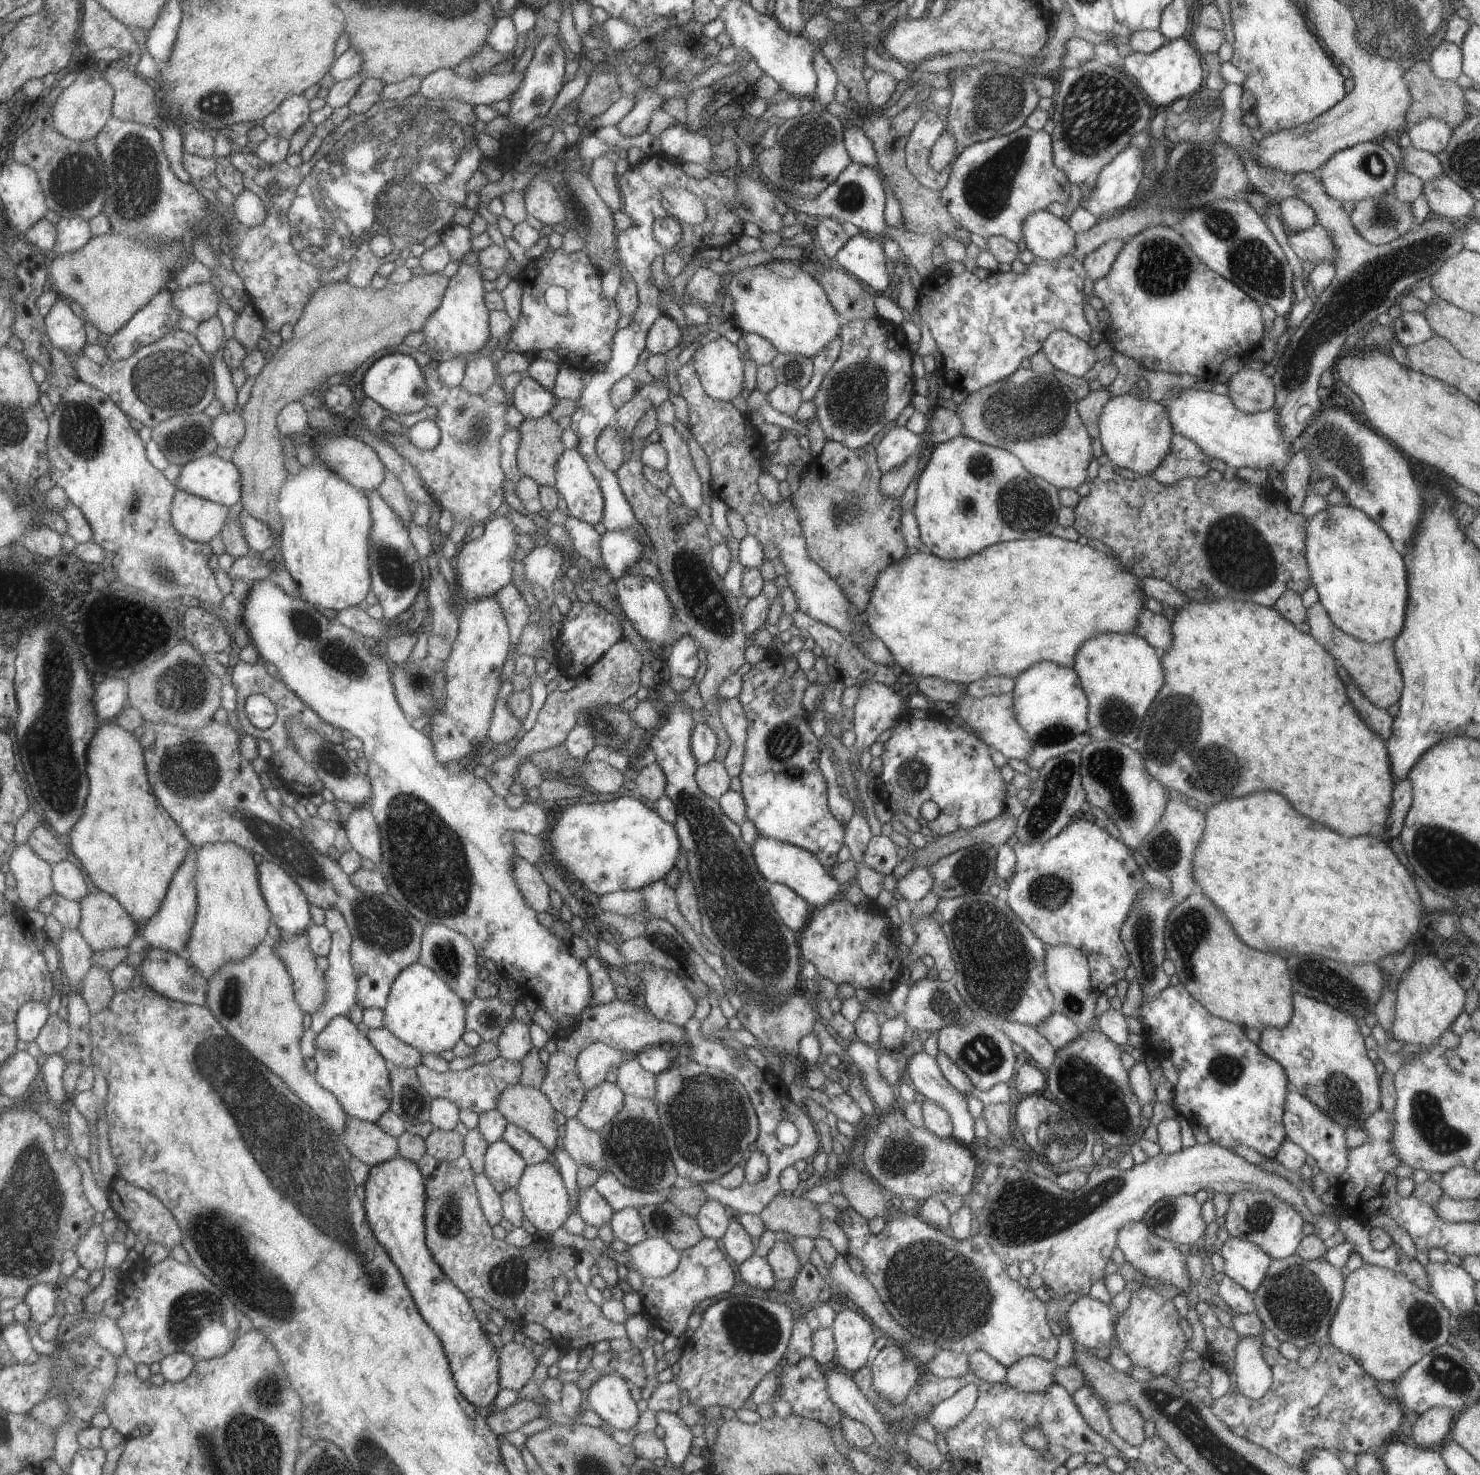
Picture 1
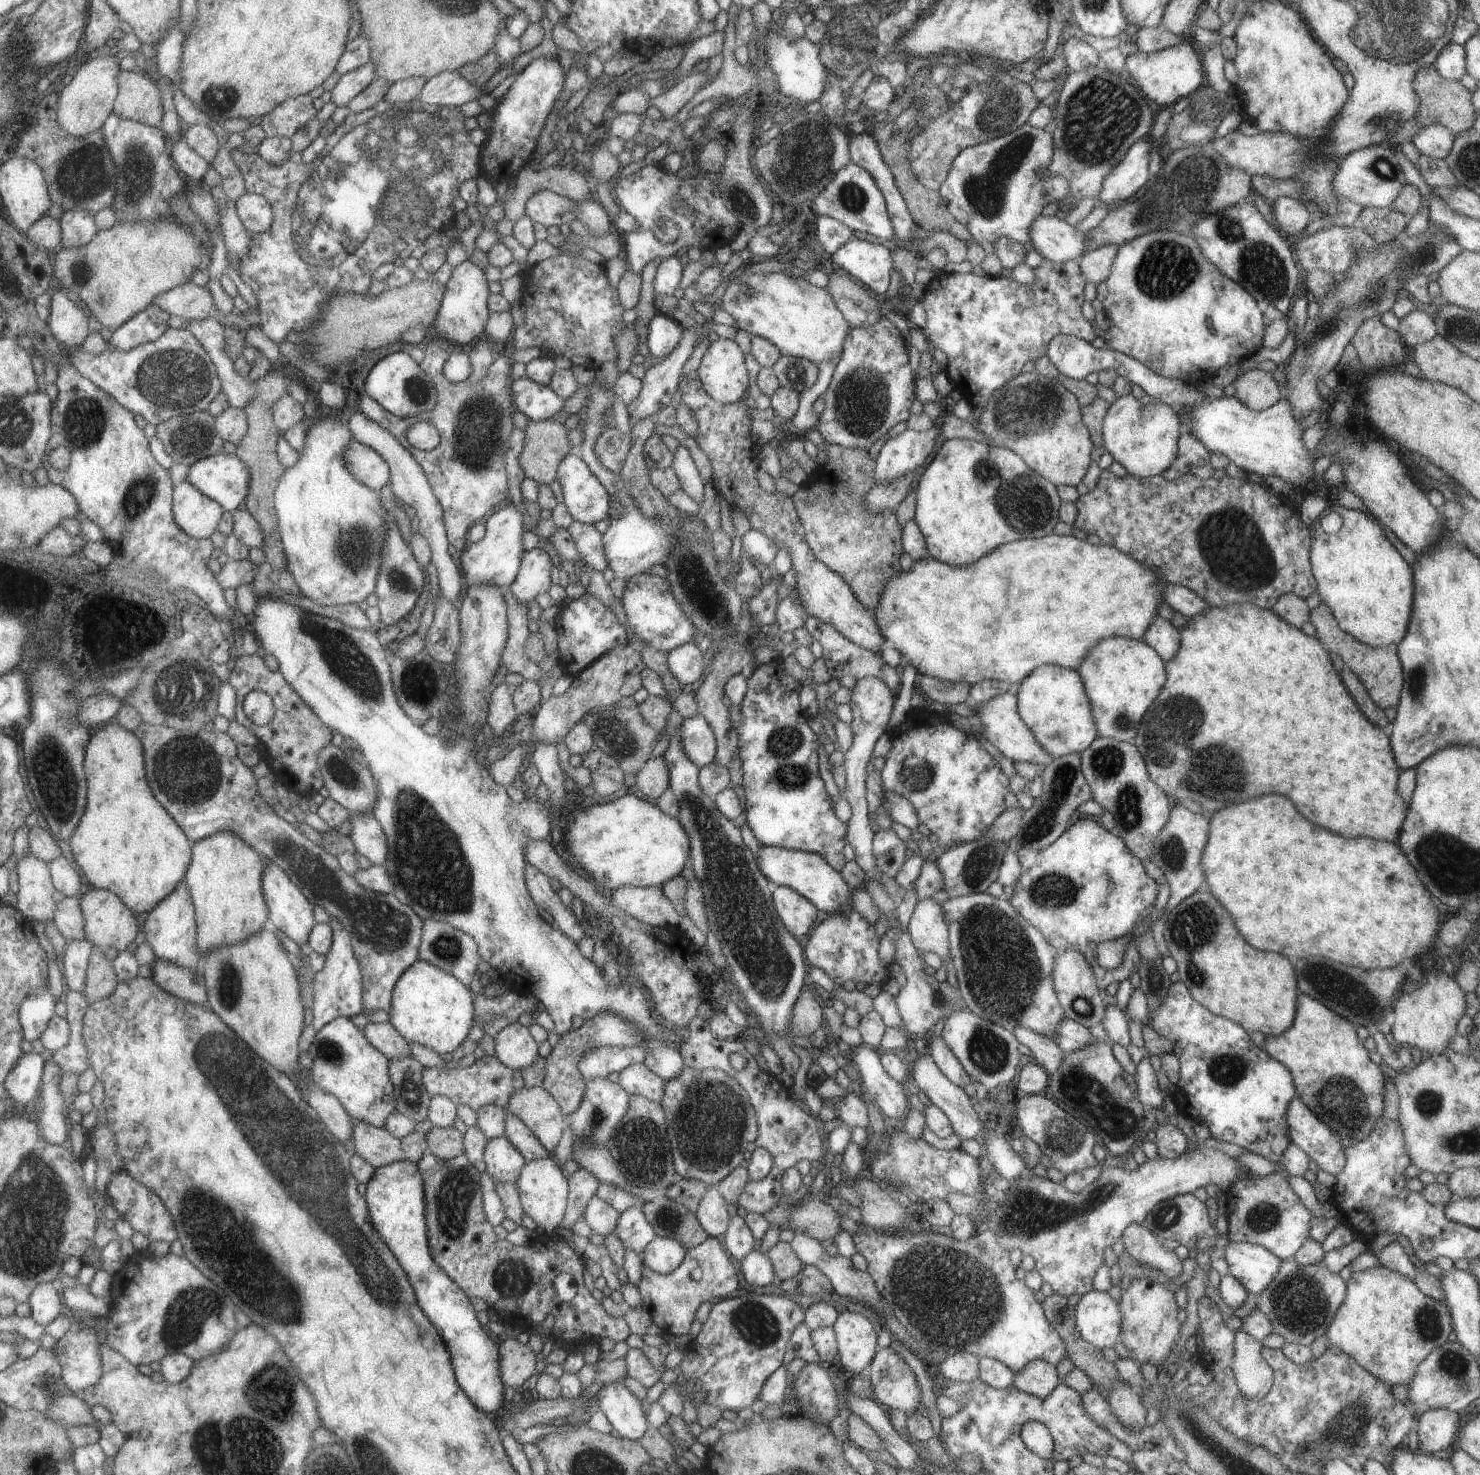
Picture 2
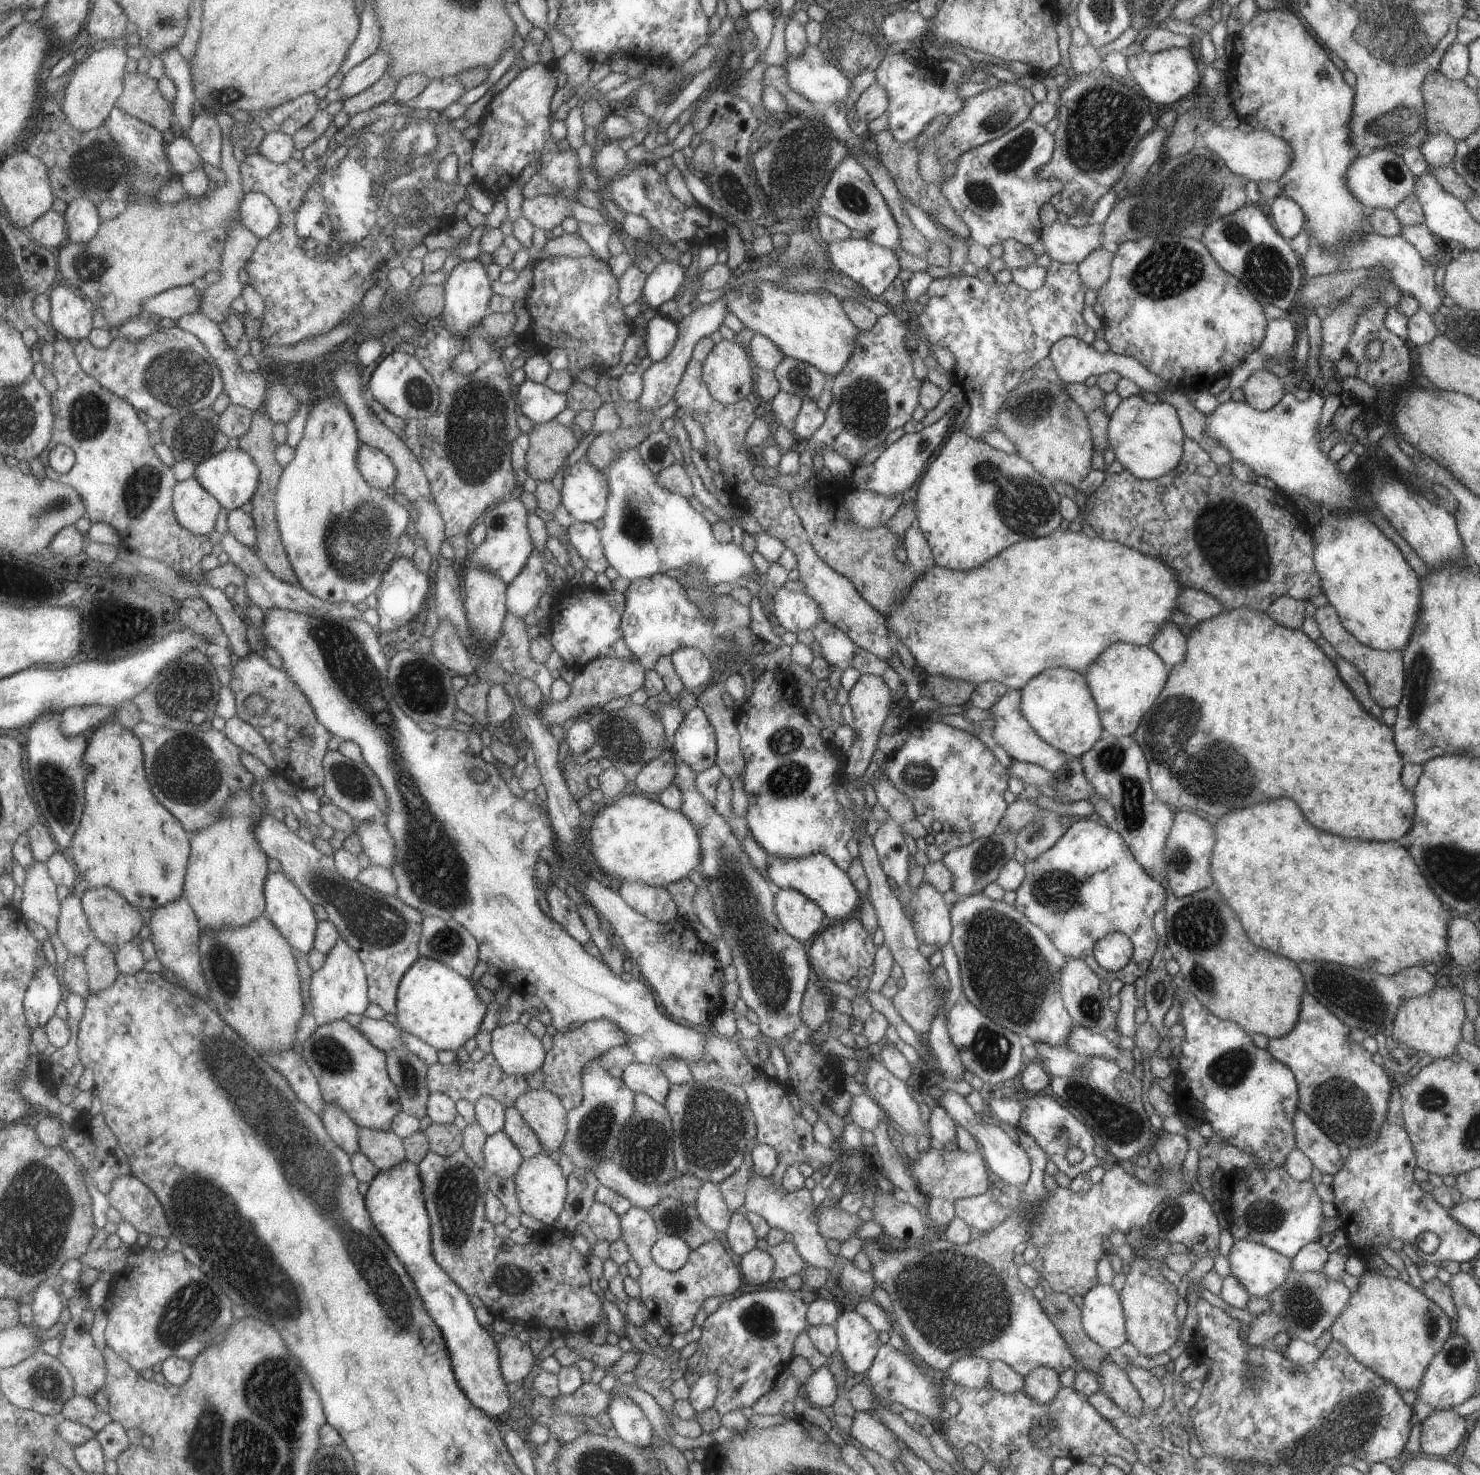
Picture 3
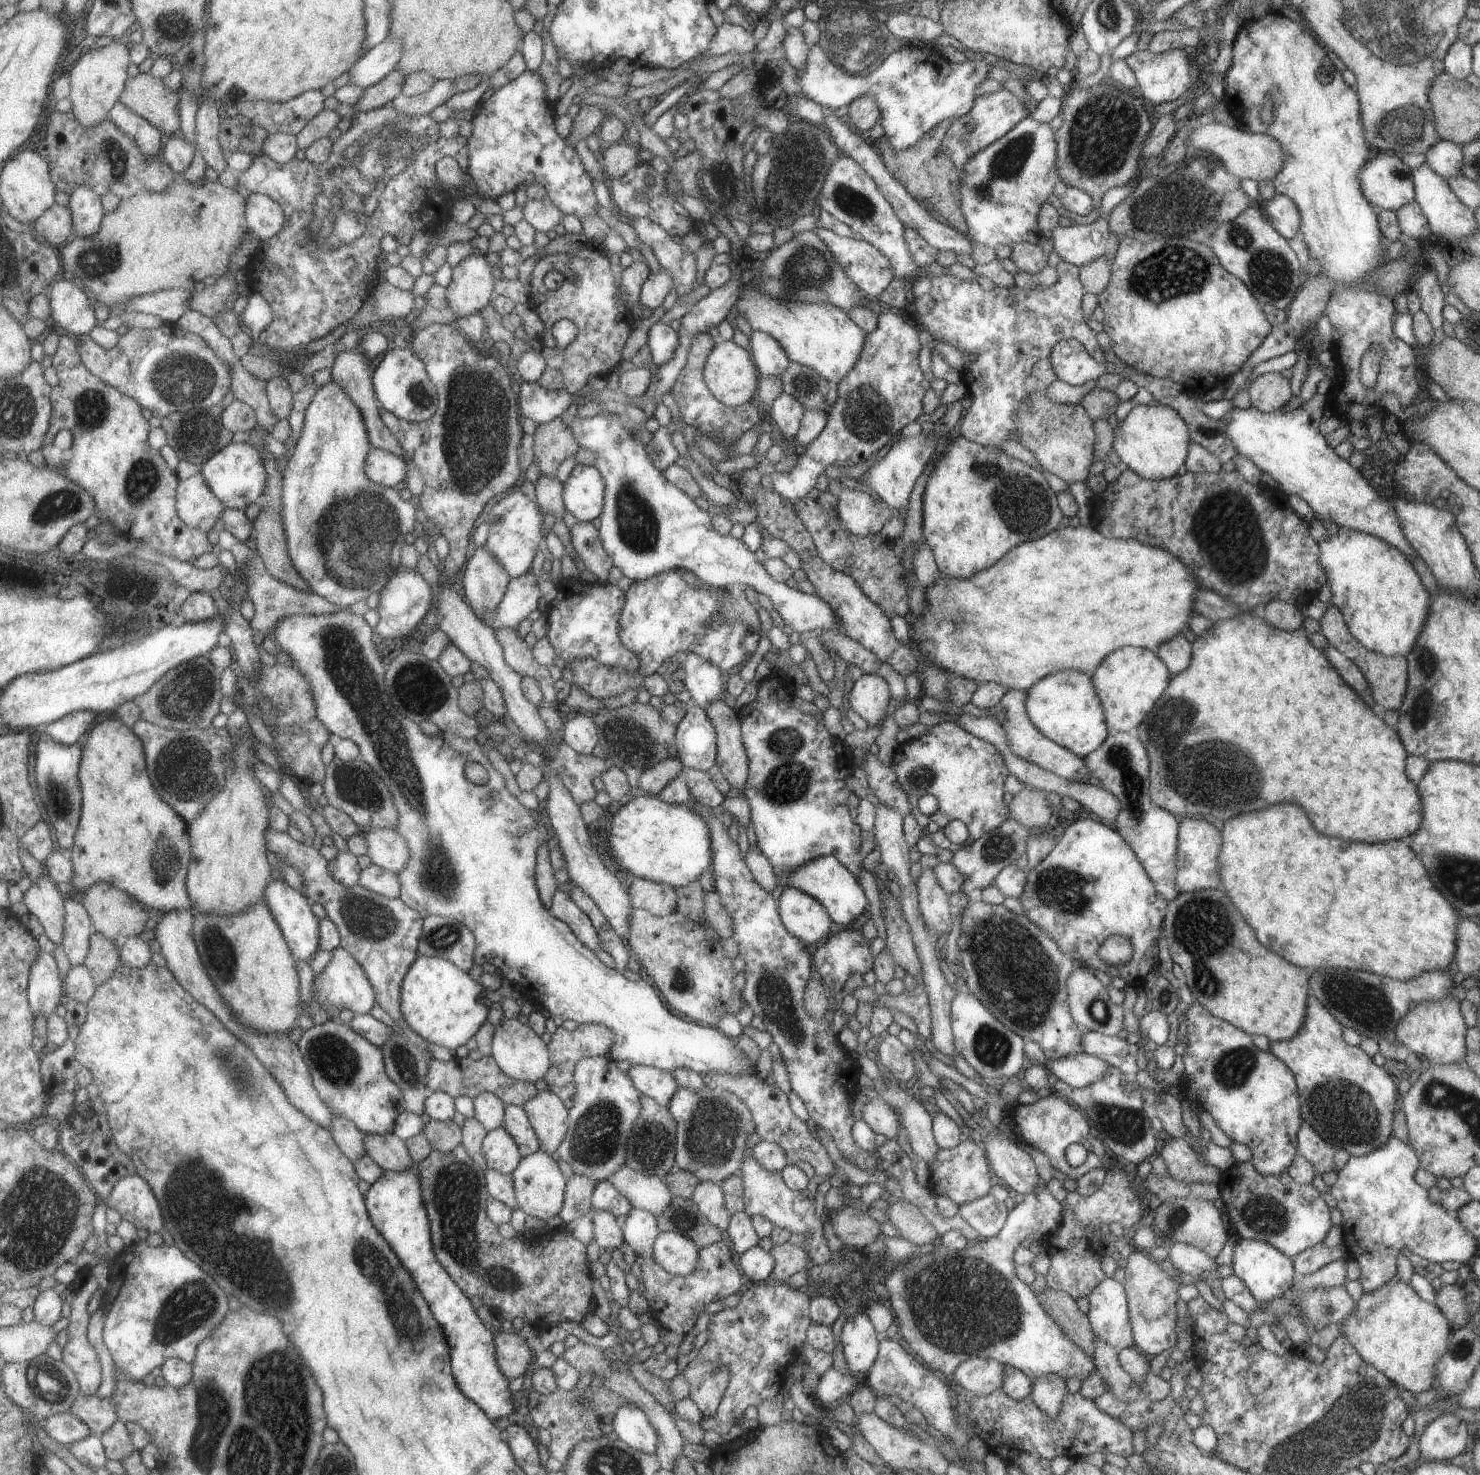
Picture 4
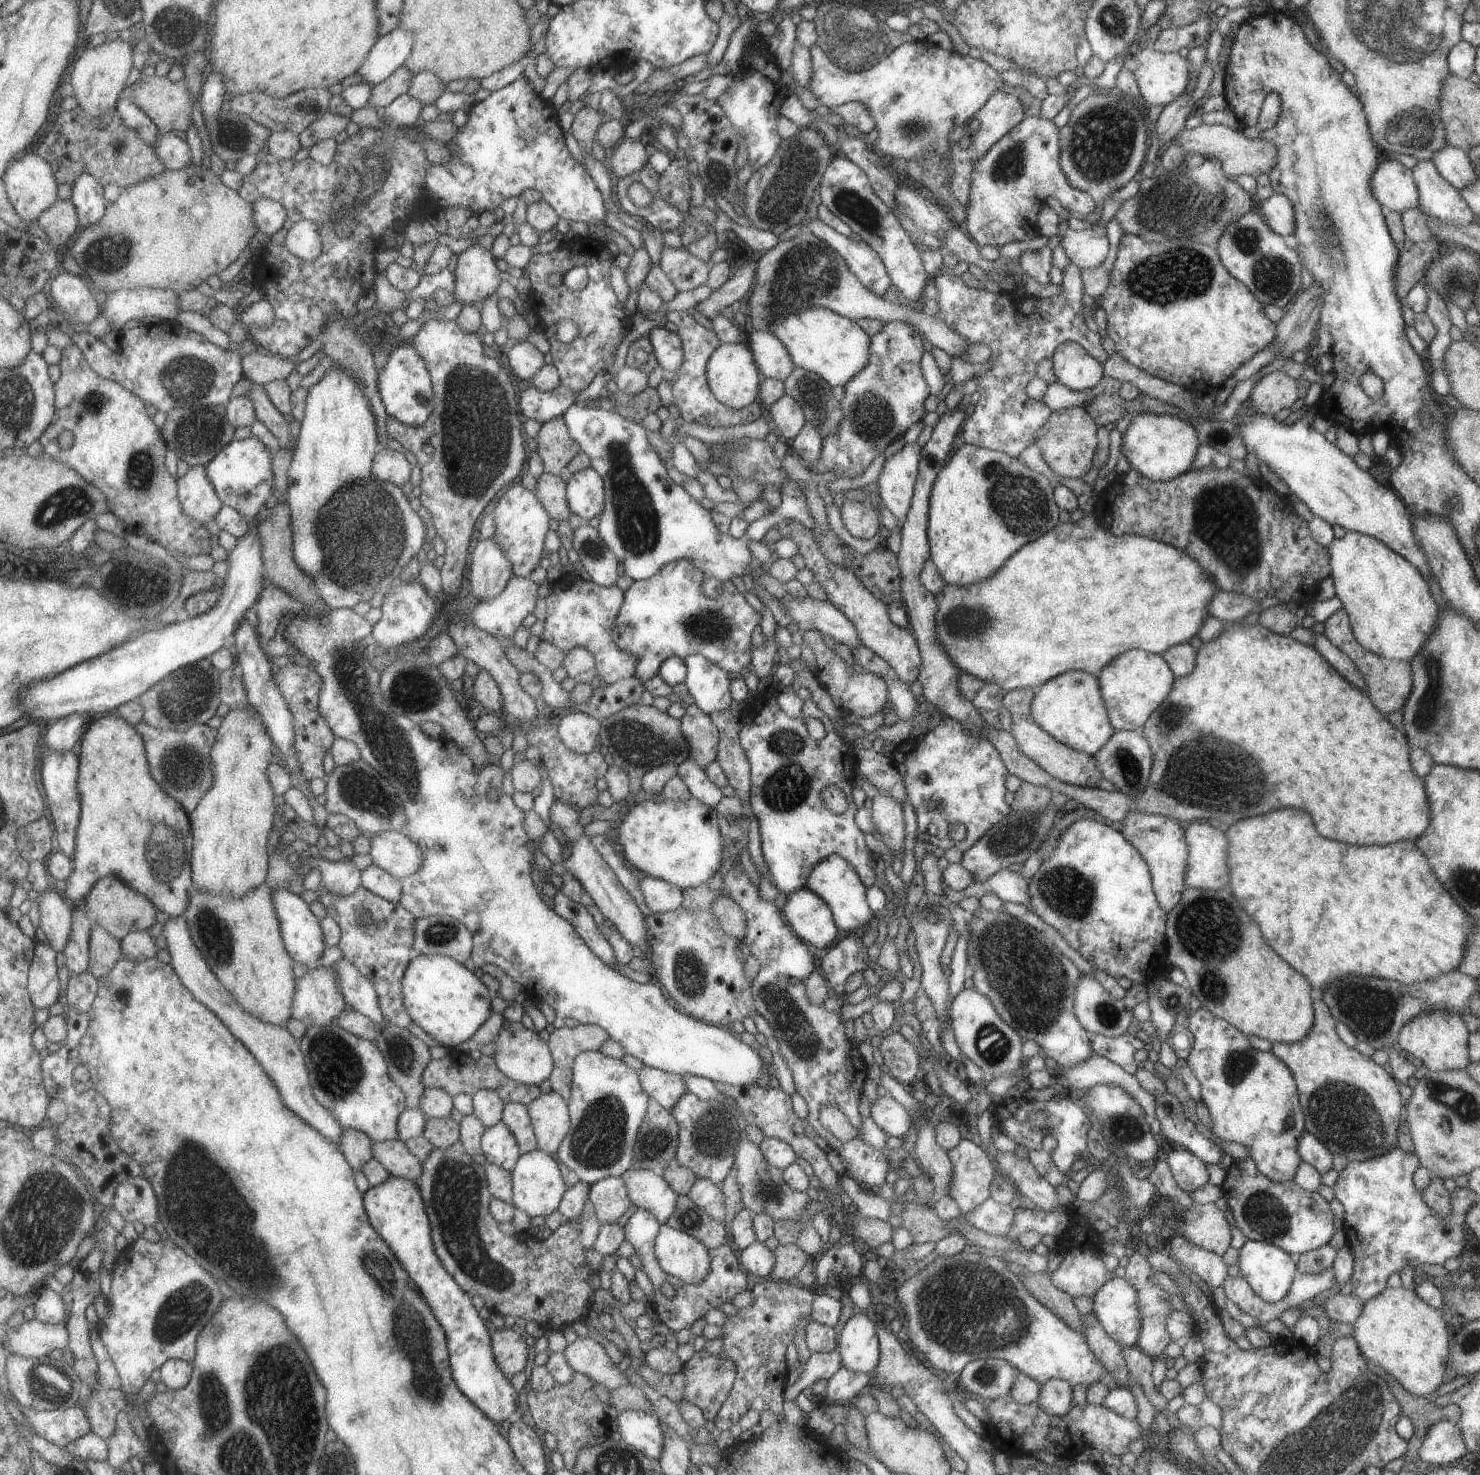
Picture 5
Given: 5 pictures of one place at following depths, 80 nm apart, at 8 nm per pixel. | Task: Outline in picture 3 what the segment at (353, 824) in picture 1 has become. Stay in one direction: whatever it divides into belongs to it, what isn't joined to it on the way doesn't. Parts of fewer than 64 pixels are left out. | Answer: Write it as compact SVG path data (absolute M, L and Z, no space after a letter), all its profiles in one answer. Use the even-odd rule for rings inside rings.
M377 821L362 822L355 832L360 836L370 864L392 868L396 861L396 842L389 827Z

